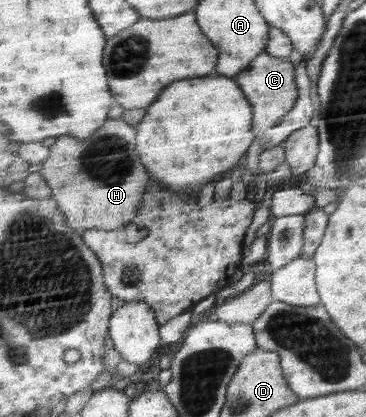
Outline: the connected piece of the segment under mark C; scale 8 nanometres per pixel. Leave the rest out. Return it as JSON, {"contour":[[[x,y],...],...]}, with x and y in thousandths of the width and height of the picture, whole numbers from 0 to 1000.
{"contour":[[[721,127],[699,146],[689,149],[683,163],[645,185],[672,221],[678,240],[694,254],[697,281],[691,312],[702,329],[721,324],[721,317],[762,302],[776,281],[803,261],[809,245],[820,240],[820,211],[814,206],[811,161],[787,141],[765,141],[743,129]]]}

